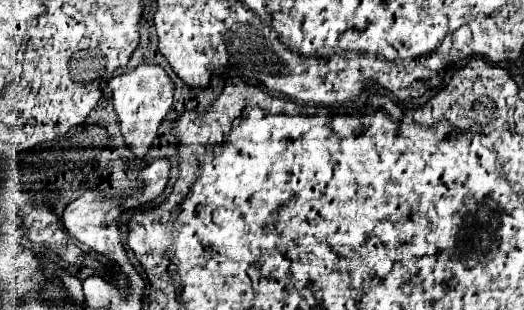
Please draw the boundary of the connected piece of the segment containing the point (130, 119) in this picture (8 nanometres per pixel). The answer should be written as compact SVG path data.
M138 65L136 69L116 75L108 81L108 85L112 87L112 99L114 99L114 109L116 115L120 119L120 129L124 135L126 145L134 151L134 155L138 159L146 157L146 151L150 149L158 127L162 123L162 119L166 117L166 113L172 107L172 95L174 95L174 83L172 79L166 75L166 71L158 65Z

